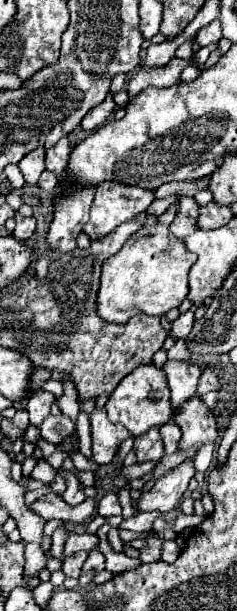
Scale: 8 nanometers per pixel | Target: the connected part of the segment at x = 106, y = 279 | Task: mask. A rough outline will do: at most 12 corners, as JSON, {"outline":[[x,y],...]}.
{"outline":[[167,228],[137,230],[103,262],[99,318],[159,316],[189,294],[195,264]]}

